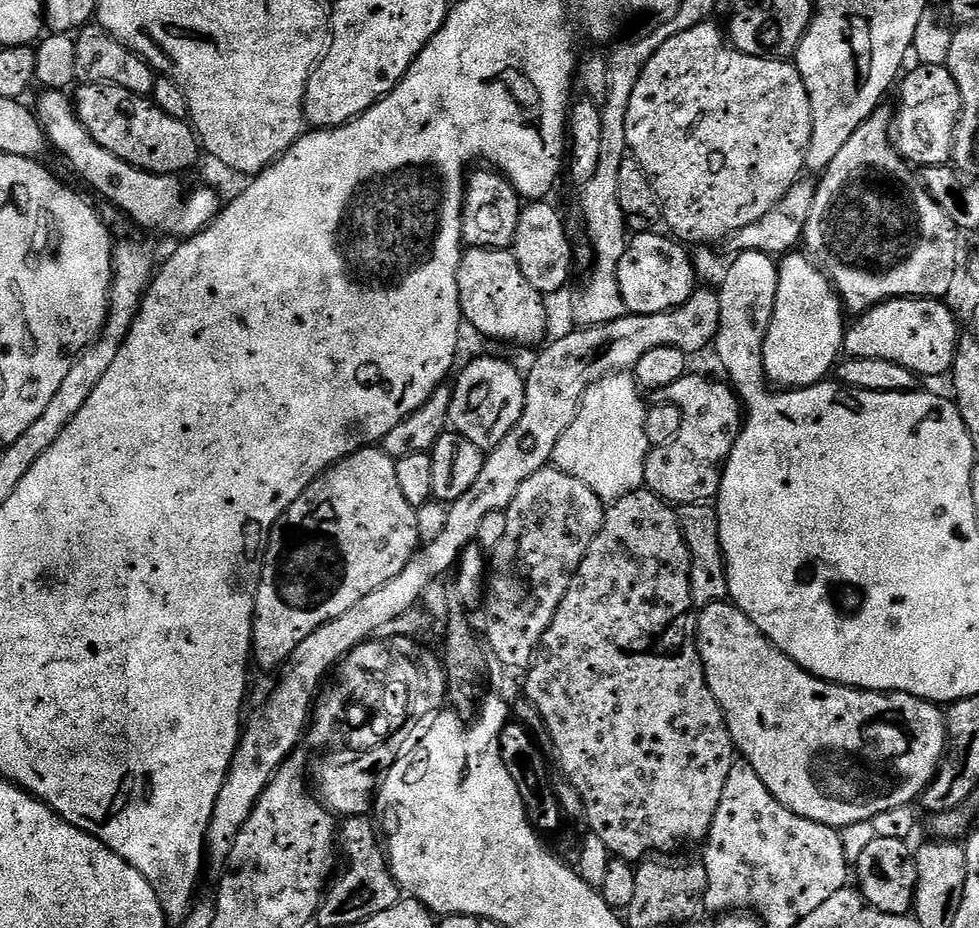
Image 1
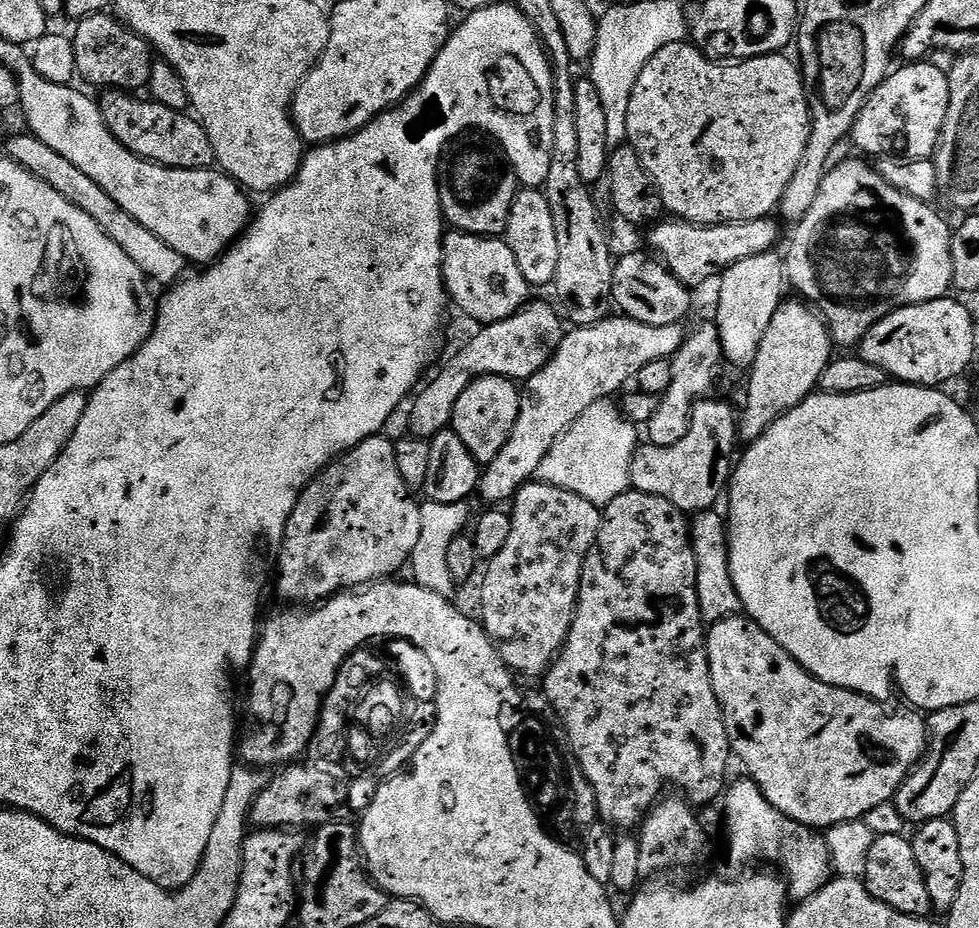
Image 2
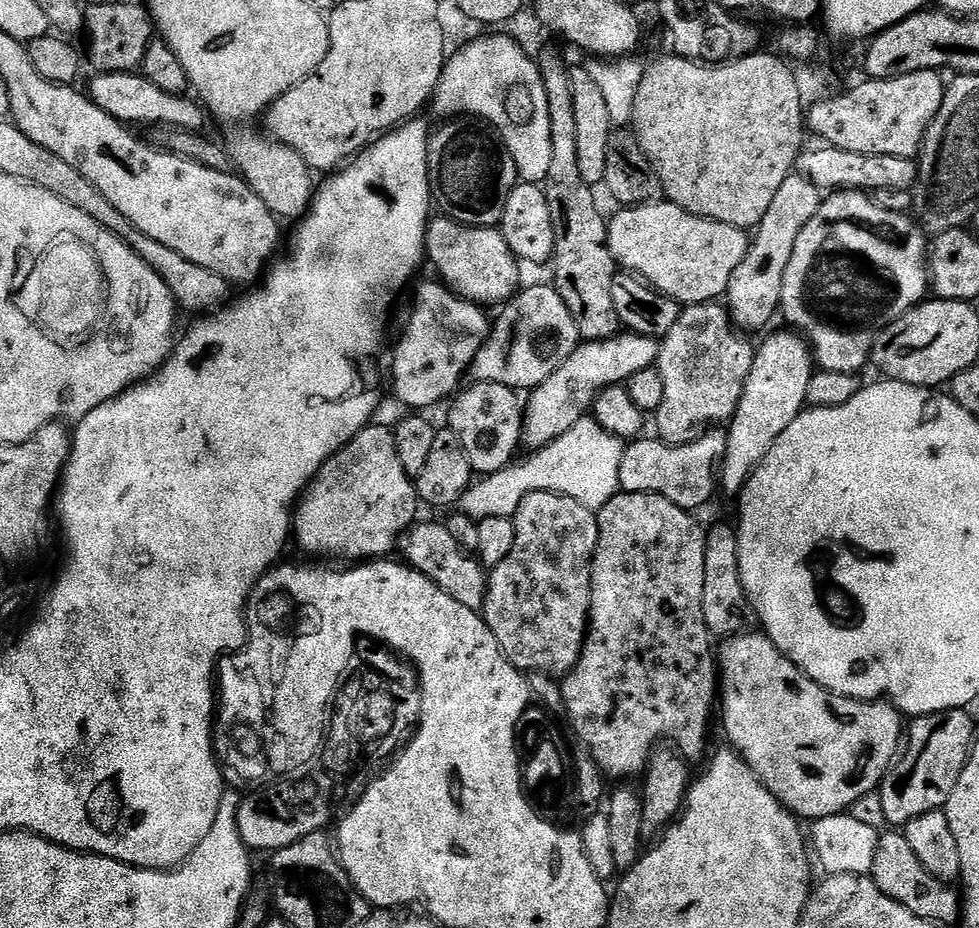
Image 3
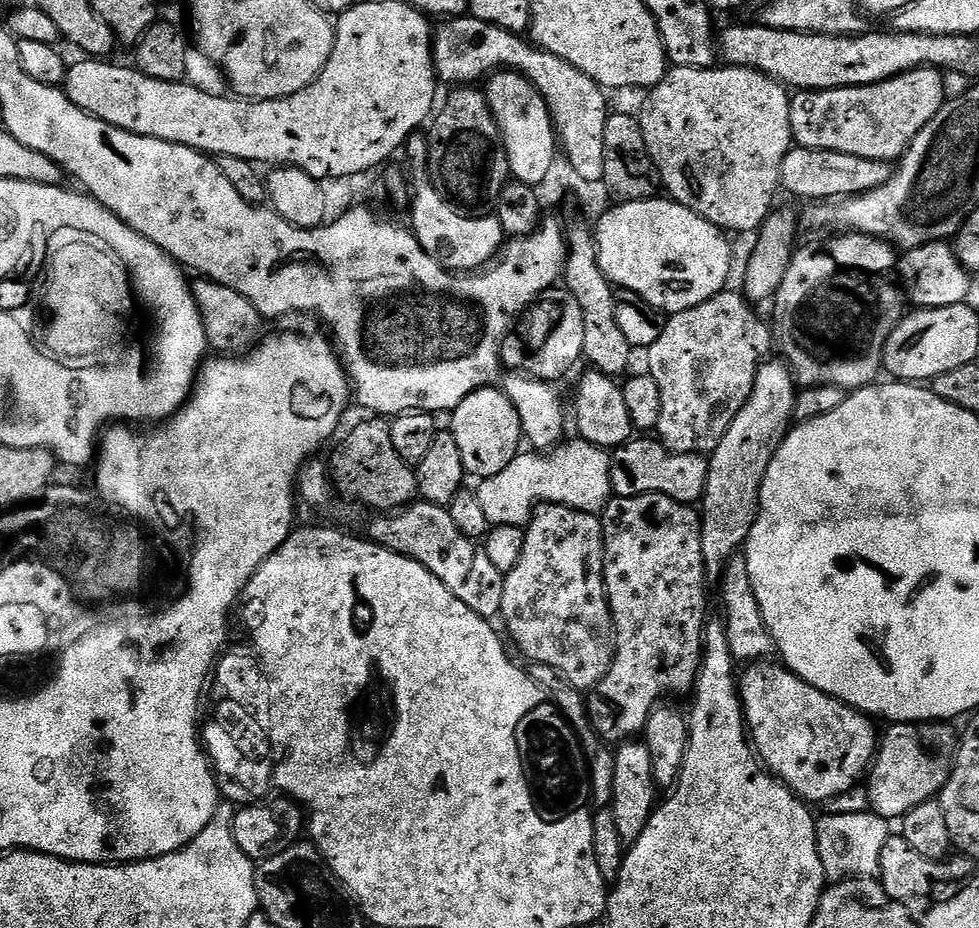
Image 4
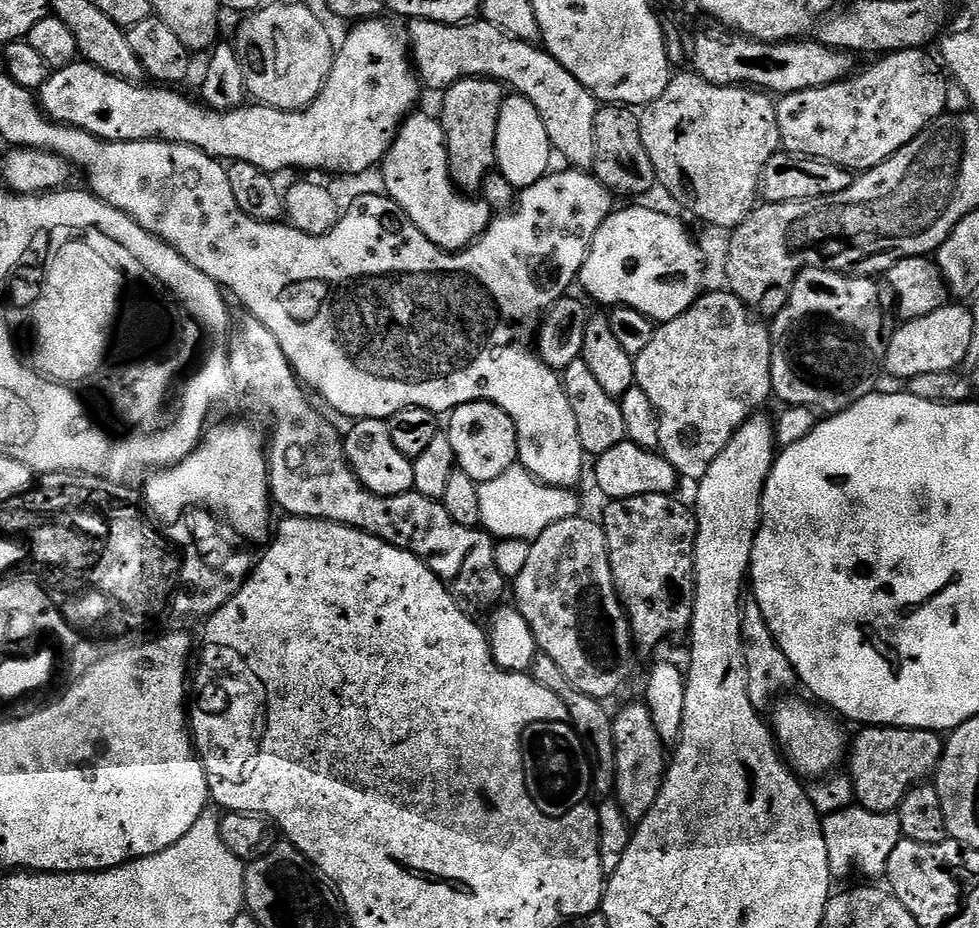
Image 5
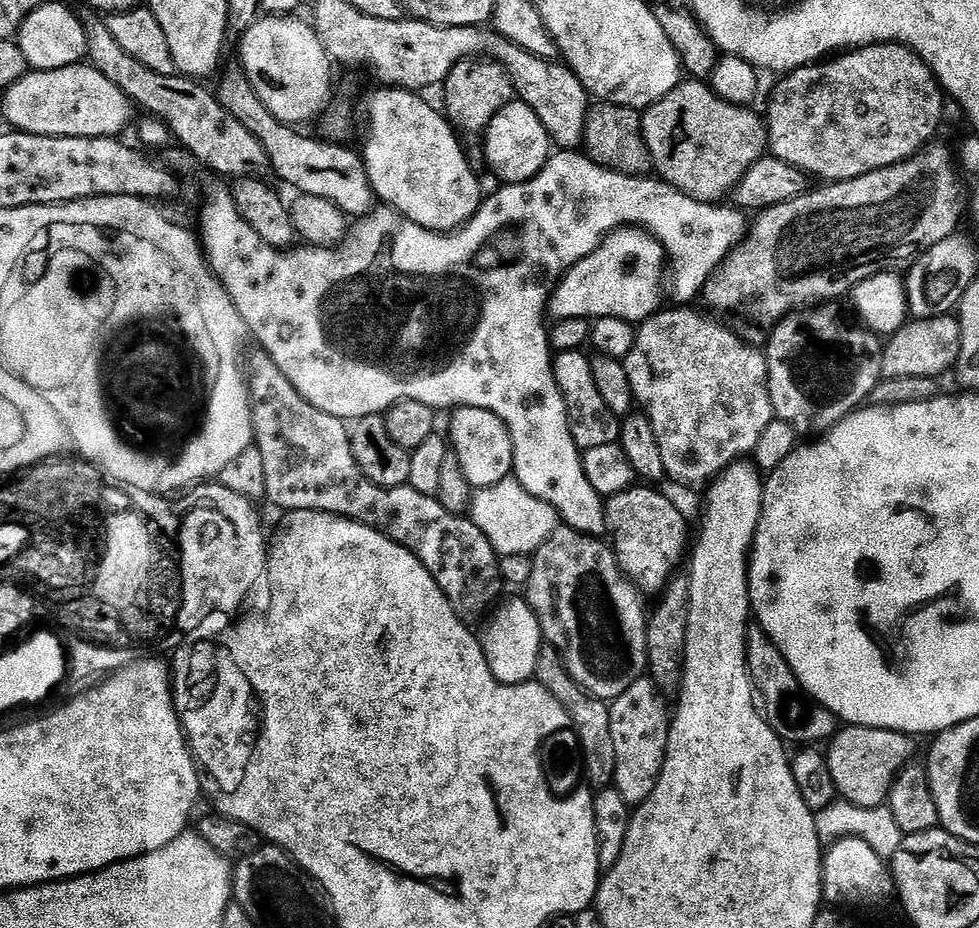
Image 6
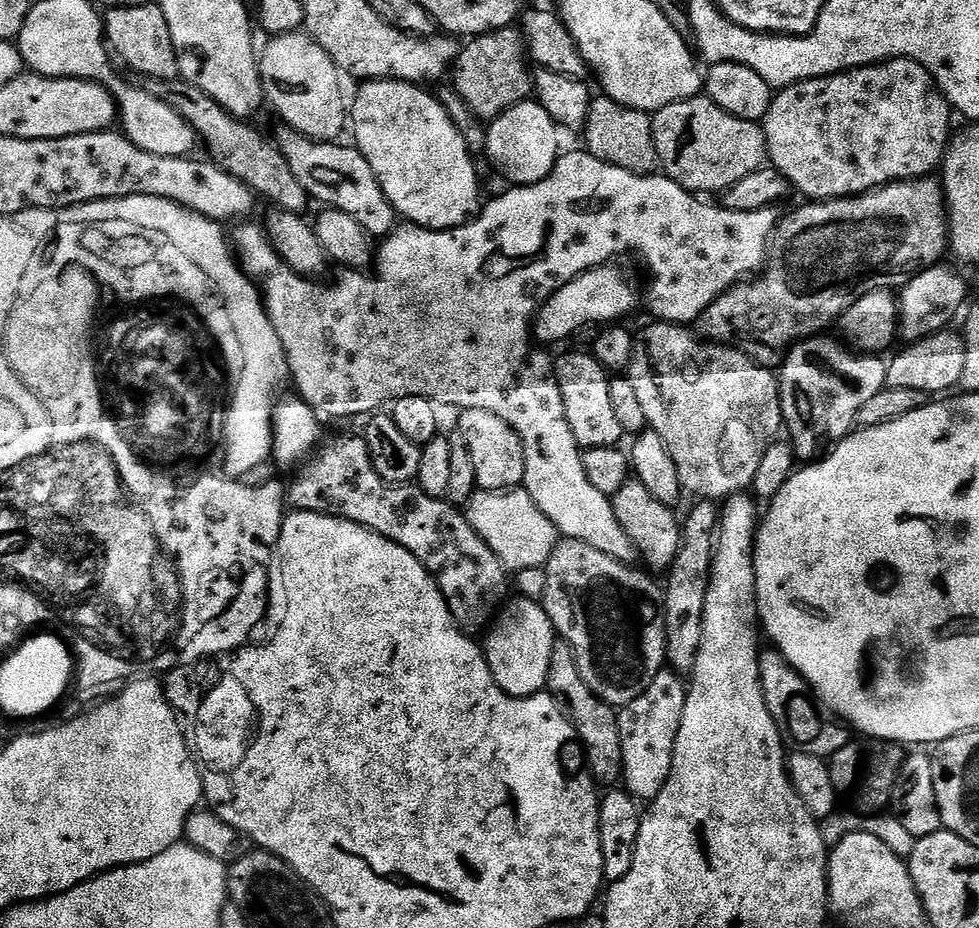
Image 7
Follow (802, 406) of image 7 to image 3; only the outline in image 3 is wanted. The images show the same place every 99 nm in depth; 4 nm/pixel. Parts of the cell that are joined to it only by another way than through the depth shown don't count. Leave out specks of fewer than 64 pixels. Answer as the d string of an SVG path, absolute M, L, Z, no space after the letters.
M841 190L833 192L821 203L818 214L806 222L802 234L798 234L798 242L794 242L794 254L790 254L790 262L786 266L786 274L782 277L782 298L780 299L779 315L789 329L795 330L812 349L815 363L826 372L859 373L860 367L872 359L872 347L881 328L889 328L898 318L902 318L917 304L921 303L930 292L930 273L928 261L930 259L930 240L925 229L911 215L903 216L900 212L891 212L880 204L875 204L873 197L867 192L849 192Z

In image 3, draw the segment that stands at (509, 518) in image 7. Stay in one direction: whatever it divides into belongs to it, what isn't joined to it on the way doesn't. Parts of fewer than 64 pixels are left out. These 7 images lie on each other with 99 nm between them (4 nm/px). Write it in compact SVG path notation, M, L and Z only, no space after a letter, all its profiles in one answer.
M591 418L579 420L562 438L554 438L545 448L537 448L528 457L489 476L481 475L460 499L459 511L475 520L515 517L522 498L531 492L557 492L582 502L582 506L599 510L621 491L620 467L625 441L602 430Z

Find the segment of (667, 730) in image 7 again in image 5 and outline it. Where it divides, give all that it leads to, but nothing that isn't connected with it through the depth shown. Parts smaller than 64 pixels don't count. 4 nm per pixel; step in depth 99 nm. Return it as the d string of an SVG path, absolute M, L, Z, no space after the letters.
M637 702L628 704L619 713L615 713L612 729L614 730L614 750L616 751L616 790L614 799L619 804L622 814L626 814L628 823L635 826L646 814L650 806L658 802L660 787L666 771L666 745L660 739L654 718L650 718L647 704Z

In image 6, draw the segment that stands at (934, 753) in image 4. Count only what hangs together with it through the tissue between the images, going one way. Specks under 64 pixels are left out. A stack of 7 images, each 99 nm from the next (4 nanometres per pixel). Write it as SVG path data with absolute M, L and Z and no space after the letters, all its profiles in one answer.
M841 727L826 748L826 759L837 793L854 806L881 807L887 801L897 776L909 767L912 744L913 737L894 730Z

